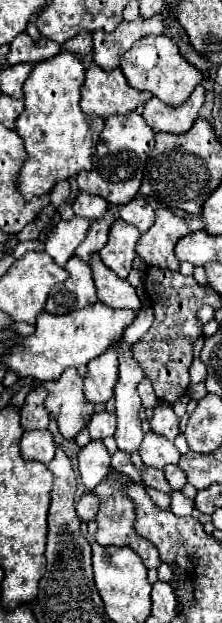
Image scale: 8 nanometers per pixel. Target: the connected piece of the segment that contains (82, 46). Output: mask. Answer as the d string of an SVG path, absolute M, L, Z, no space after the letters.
M81 32L79 36L75 36L73 40L69 40L69 44L63 46L69 52L75 52L83 58L85 68L89 68L93 64L93 38L89 32Z

